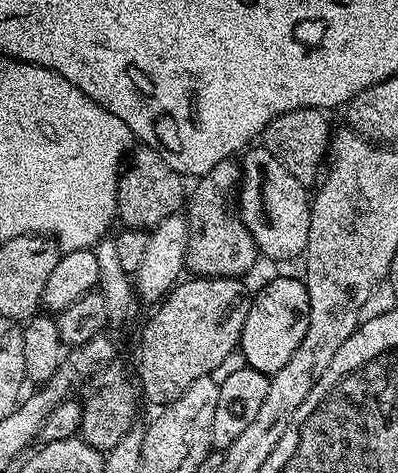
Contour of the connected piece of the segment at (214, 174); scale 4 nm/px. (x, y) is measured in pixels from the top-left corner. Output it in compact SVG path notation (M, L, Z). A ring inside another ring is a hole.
M232 158L219 161L215 169L200 176L187 195L183 214L187 225L185 266L203 279L241 279L256 265L259 252L238 218L229 216L231 196L239 179L239 167ZM230 194L230 195L229 195ZM193 270L193 271L191 271Z

